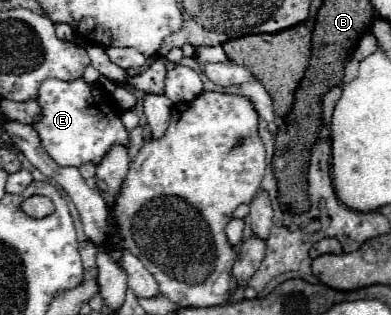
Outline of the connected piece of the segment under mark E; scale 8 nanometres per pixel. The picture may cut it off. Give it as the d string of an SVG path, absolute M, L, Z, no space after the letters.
M51 77L41 81L37 103L41 107L41 119L33 123L33 129L39 133L43 149L61 167L81 167L85 163L97 165L111 147L129 145L129 131L125 129L119 111L105 105L103 91L83 77L73 81Z

